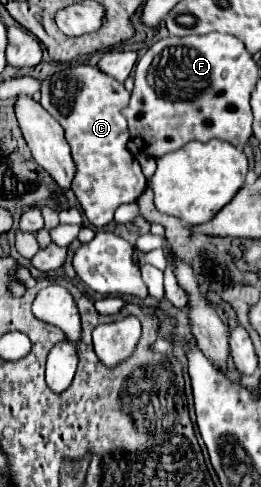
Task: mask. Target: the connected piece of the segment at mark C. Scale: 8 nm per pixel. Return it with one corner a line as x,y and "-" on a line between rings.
74,64
74,66
68,66
60,72
54,72
48,78
44,78
42,86
40,86
40,94
42,94
40,104
64,128
66,140
72,148
72,158
78,166
76,178
72,180
72,190
74,190
74,194
76,194
76,198
78,198
78,202
84,210
84,216
86,216
86,220
92,228
102,228
102,226
106,226
108,222
114,220
114,212
116,212
118,206
136,202
138,196
146,190
146,178
140,170
140,164
126,148
130,136
128,136
126,118
122,116
122,108
128,104
130,92
124,88
122,82
104,74
98,66

